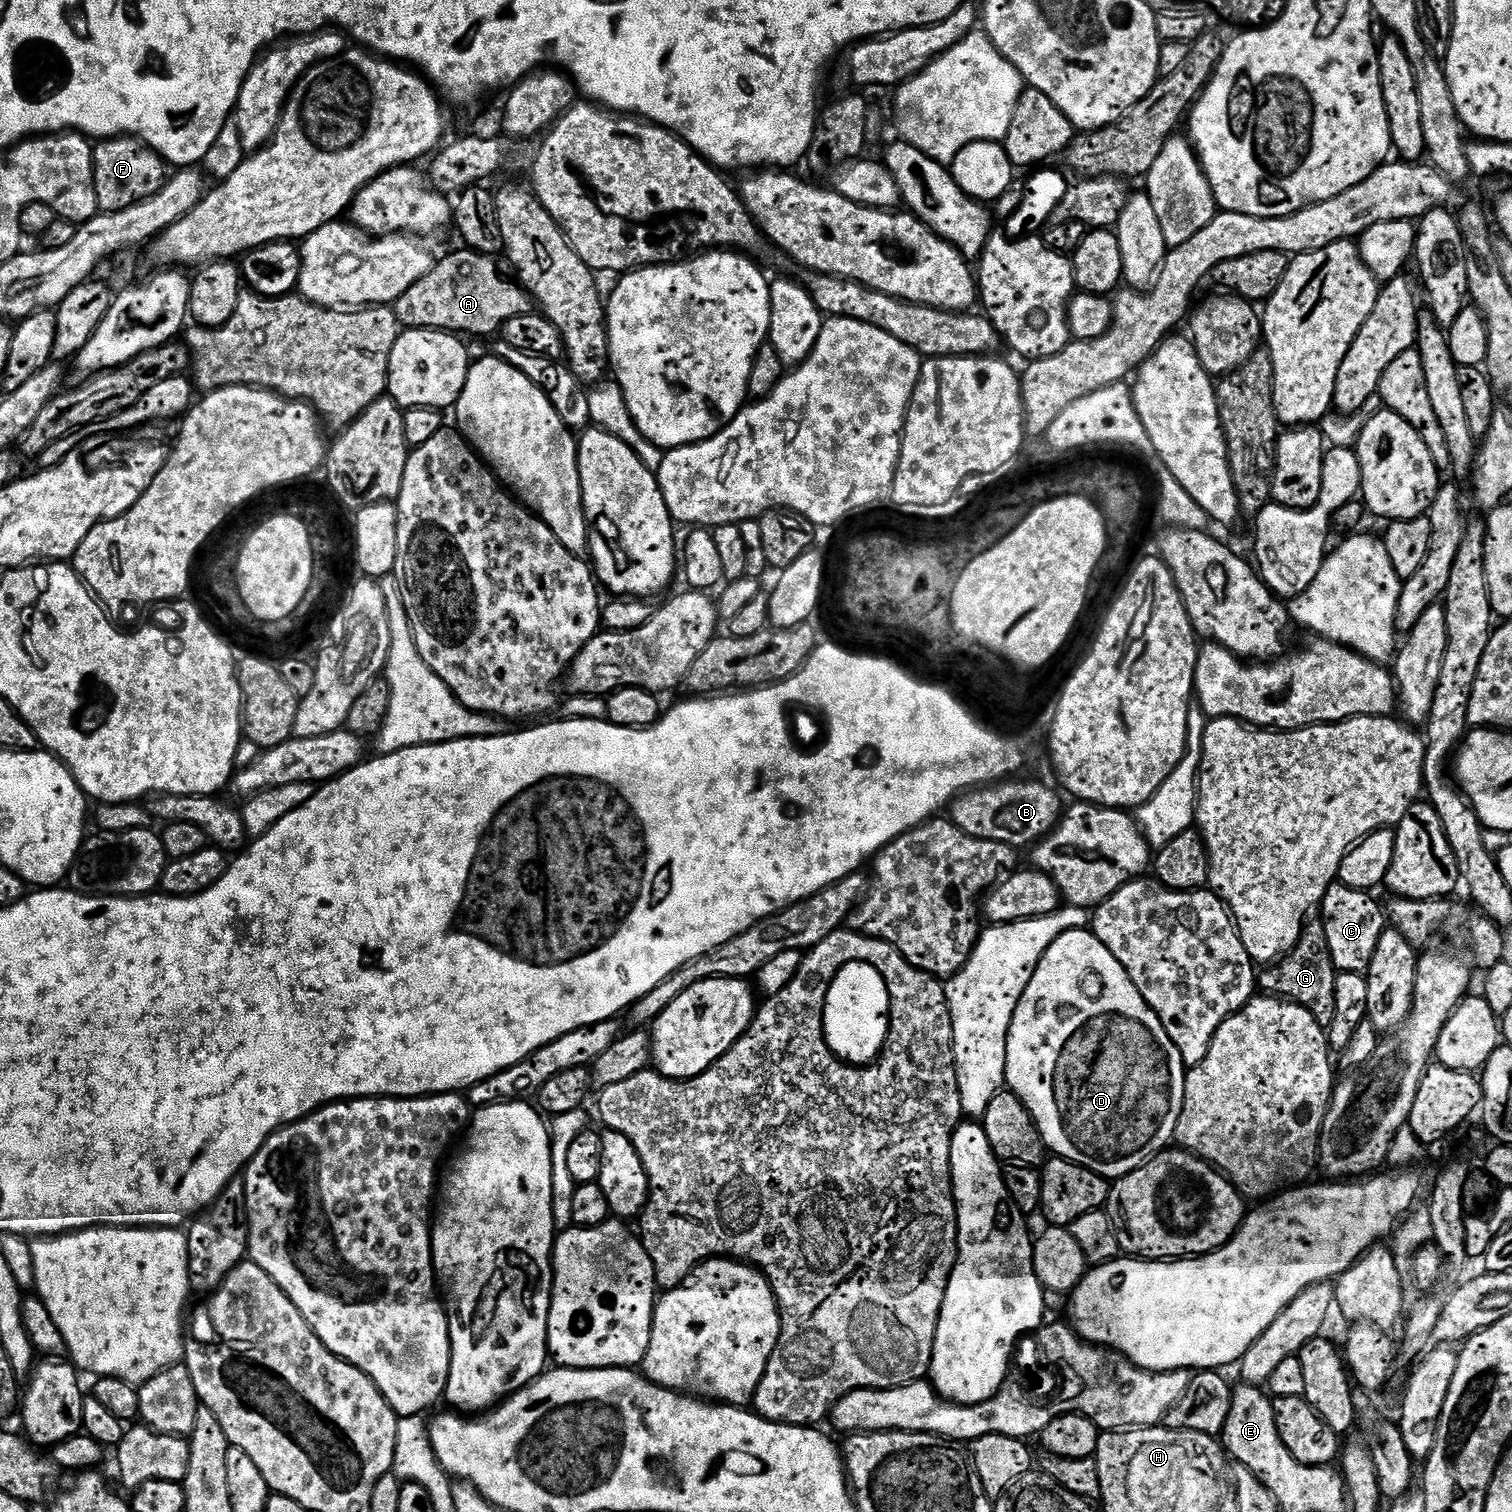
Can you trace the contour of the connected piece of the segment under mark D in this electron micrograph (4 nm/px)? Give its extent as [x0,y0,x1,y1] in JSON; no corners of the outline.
[1006,928,1186,1178]

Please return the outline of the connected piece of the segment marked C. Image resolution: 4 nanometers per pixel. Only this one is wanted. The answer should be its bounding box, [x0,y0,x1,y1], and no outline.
[1318,882,1386,973]

